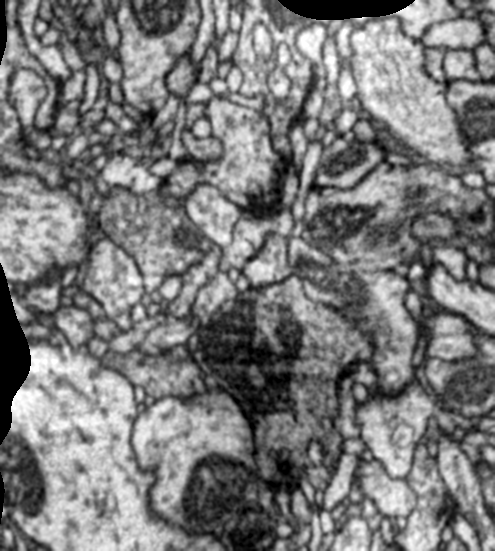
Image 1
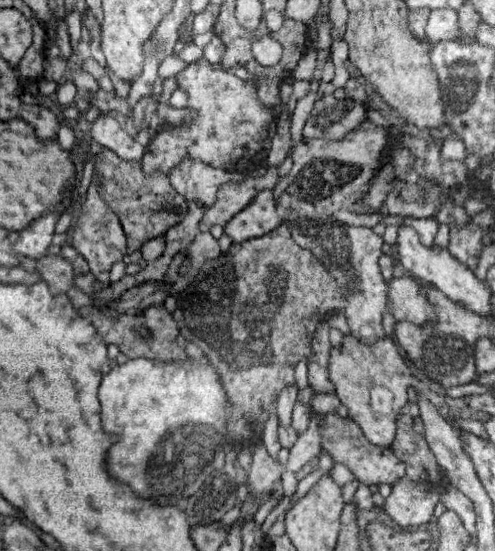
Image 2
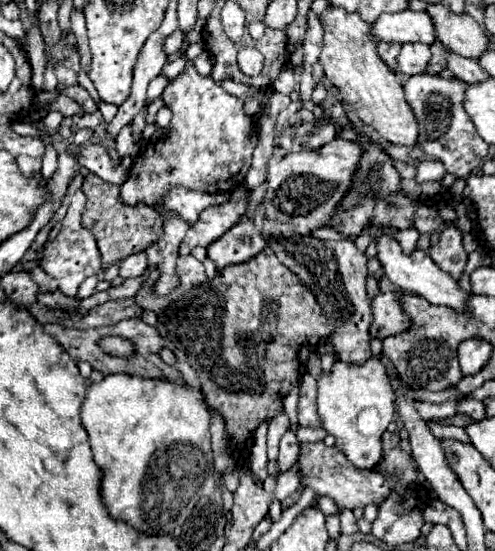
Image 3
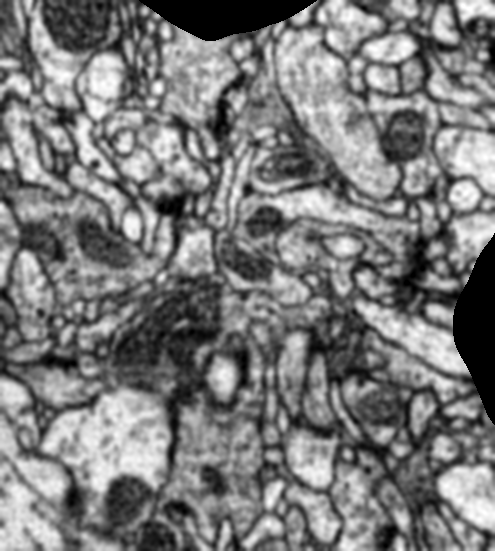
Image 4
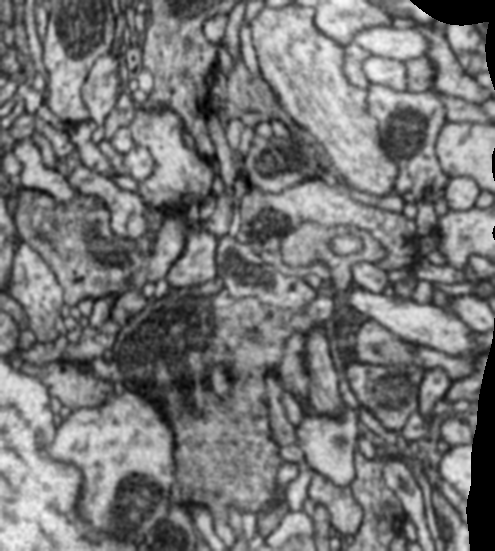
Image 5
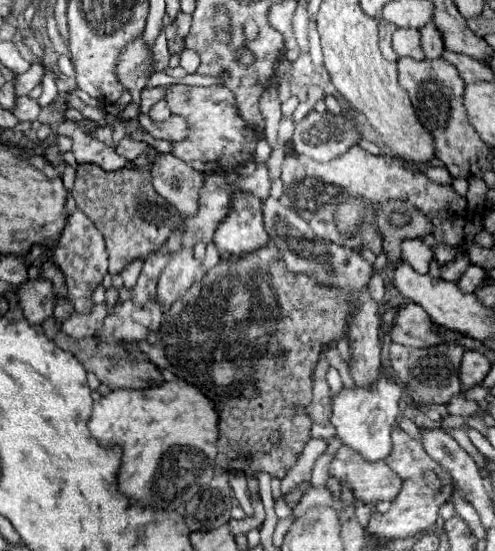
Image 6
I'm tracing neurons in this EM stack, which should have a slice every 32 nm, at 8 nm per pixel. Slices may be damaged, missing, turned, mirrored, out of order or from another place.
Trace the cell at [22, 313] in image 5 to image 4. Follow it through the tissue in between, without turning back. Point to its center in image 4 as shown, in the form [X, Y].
[0, 303]

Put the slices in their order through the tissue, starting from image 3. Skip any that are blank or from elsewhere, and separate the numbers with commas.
3, 2, 1, 6, 5, 4

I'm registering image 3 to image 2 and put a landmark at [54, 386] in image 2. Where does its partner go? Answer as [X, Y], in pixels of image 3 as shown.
[35, 415]

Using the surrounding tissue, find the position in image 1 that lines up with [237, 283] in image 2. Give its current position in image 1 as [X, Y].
[254, 330]

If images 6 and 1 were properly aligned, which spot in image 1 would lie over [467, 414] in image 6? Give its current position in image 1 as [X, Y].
[490, 432]

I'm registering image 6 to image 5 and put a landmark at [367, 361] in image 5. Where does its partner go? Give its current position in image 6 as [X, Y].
[408, 345]

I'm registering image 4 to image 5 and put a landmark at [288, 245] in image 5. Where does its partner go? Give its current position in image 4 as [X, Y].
[287, 243]

